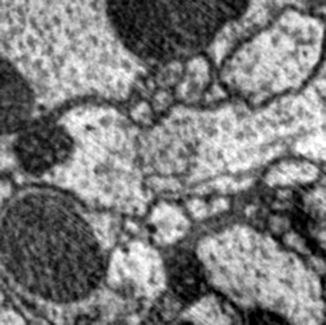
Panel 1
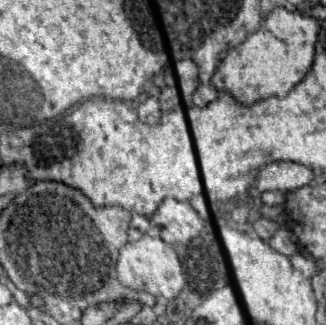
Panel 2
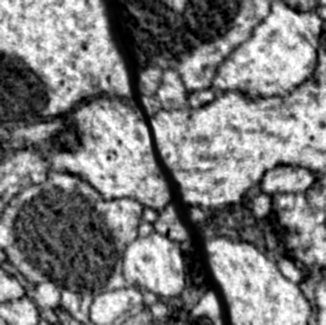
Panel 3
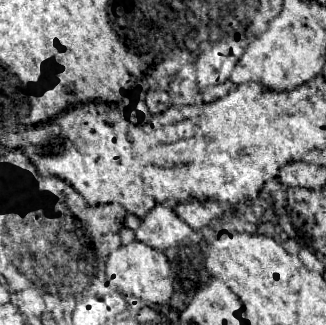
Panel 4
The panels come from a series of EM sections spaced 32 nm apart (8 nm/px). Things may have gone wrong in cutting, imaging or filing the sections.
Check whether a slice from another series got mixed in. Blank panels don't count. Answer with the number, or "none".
none

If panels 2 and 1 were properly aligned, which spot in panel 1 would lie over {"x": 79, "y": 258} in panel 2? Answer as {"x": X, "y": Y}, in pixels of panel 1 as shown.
{"x": 71, "y": 260}

